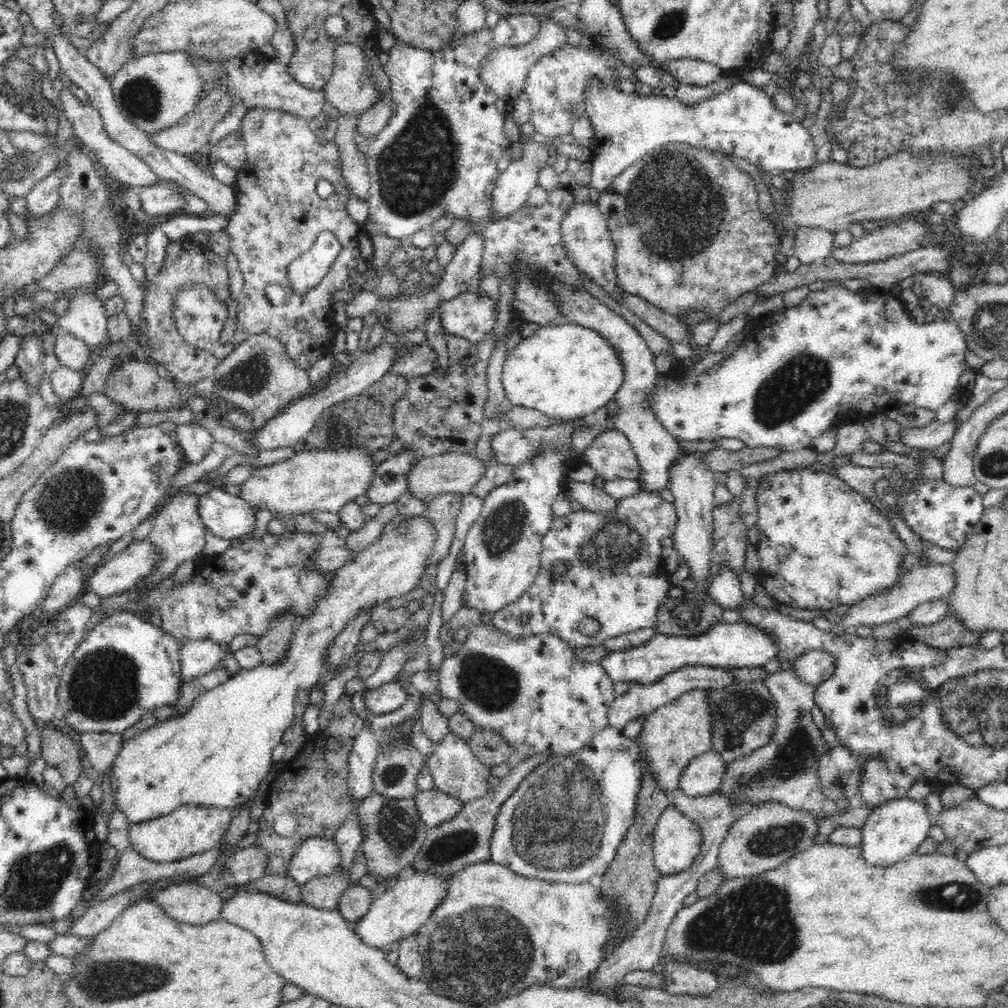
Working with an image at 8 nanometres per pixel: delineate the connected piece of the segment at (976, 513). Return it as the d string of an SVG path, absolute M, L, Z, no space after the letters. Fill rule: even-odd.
M941 480L914 484L912 491L892 502L896 511L922 540L928 540L944 550L957 551L983 515L982 498L973 486L950 486Z

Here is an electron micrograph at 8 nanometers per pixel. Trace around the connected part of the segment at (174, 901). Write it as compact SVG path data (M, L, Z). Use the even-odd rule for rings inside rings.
M198 883L168 885L156 893L155 904L177 922L203 926L222 920L225 905L220 894Z

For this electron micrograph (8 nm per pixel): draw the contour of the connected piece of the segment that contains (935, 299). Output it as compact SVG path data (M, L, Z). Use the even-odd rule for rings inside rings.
M924 272L910 278L906 278L911 287L915 283L920 283L926 296L924 303L934 305L940 312L949 310L952 300L954 300L956 288L949 283L949 279L934 272Z

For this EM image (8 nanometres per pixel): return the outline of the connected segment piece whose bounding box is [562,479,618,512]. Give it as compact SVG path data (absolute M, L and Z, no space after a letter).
M566 479L563 484L563 494L578 500L583 508L590 512L610 512L616 510L618 501L612 499L604 489L596 488L596 484L585 484Z

